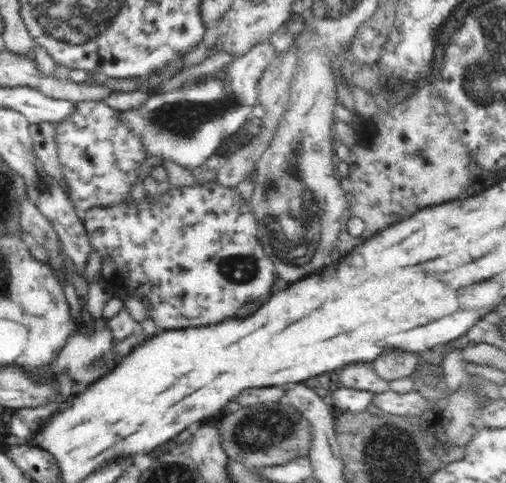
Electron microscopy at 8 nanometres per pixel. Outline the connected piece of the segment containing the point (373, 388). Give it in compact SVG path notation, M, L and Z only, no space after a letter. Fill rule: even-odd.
M359 362L342 367L338 373L339 386L367 390L373 393L383 393L390 388L388 380L380 377L372 363Z

